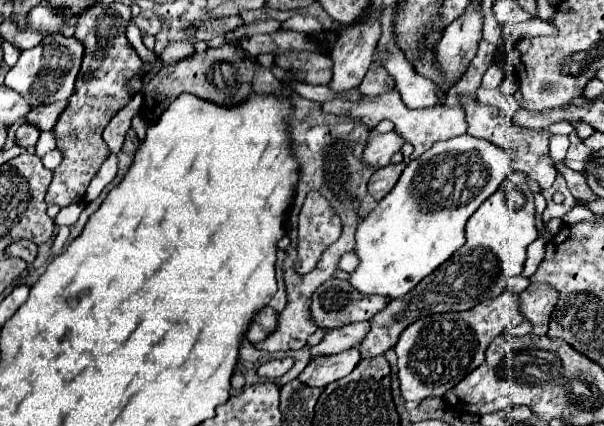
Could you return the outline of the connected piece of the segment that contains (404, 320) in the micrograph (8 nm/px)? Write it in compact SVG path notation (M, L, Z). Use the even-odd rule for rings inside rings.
M514 172L508 180L502 182L500 190L496 190L480 206L480 210L476 210L476 214L472 214L472 218L468 220L468 226L466 226L466 244L460 250L456 250L456 254L452 254L452 258L448 258L448 262L444 262L444 266L438 266L428 278L424 278L424 282L420 282L420 286L416 286L416 290L412 290L412 294L408 294L408 298L390 300L388 306L380 314L374 314L370 318L370 330L364 338L364 342L358 346L360 356L362 358L382 356L398 342L398 336L418 318L424 318L424 316L436 314L436 312L468 310L484 300L490 300L490 298L502 294L508 288L508 280L516 278L522 272L524 262L526 262L526 248L536 238L538 238L538 228L536 228L536 218L534 218L532 190L528 188L526 176L522 172Z

